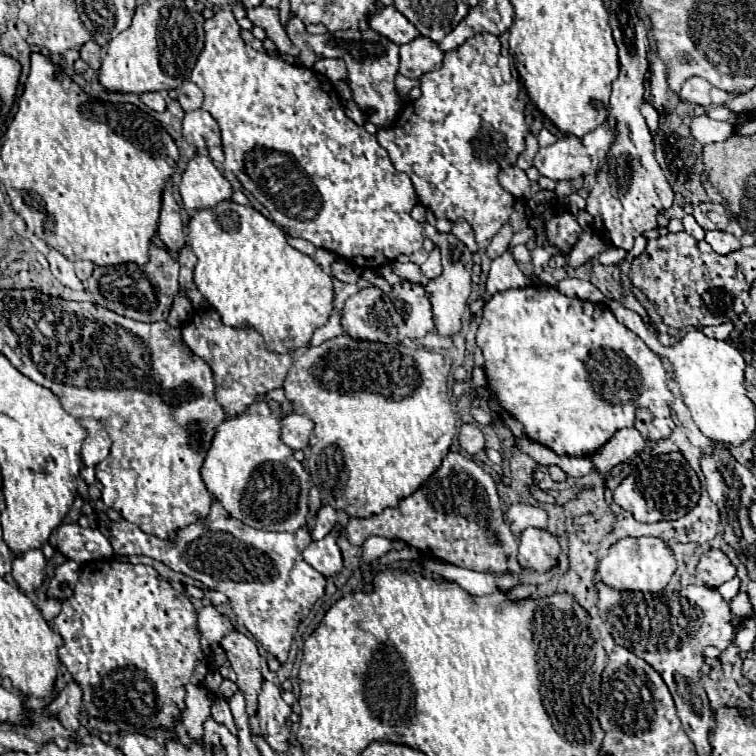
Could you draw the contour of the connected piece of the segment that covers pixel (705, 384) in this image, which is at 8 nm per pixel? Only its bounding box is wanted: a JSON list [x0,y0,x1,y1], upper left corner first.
[659,328,755,446]

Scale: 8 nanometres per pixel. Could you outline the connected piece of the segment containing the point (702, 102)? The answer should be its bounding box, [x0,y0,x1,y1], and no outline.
[679,76,711,108]

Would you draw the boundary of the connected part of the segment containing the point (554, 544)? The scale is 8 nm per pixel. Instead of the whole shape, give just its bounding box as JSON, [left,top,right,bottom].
[519,528,559,574]

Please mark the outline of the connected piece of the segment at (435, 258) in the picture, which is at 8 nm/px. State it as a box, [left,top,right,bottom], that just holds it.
[421,248,441,278]

